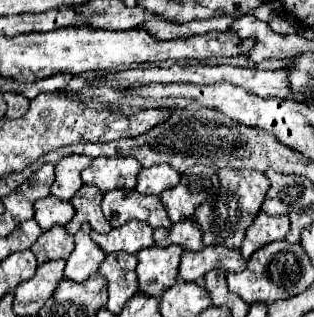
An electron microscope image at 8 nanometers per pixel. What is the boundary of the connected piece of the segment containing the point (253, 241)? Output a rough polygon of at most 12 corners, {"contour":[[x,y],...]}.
{"contour":[[261,211],[247,229],[241,253],[249,259],[263,245],[285,239],[287,215]]}

